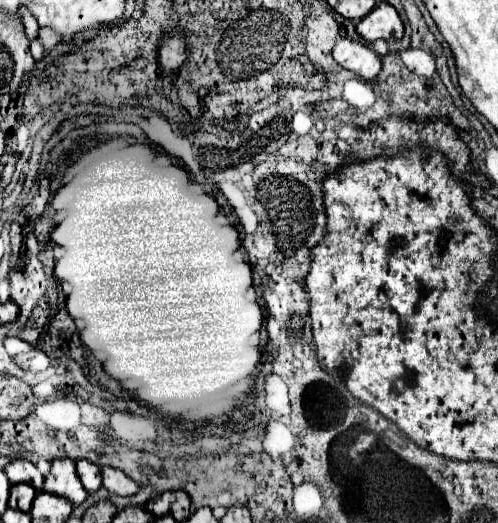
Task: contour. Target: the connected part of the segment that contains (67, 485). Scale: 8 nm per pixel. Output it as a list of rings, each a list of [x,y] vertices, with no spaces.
[[[57,458],[51,462],[51,470],[45,476],[43,490],[71,500],[73,506],[81,504],[87,498],[87,492],[75,472],[75,462],[71,458]]]

